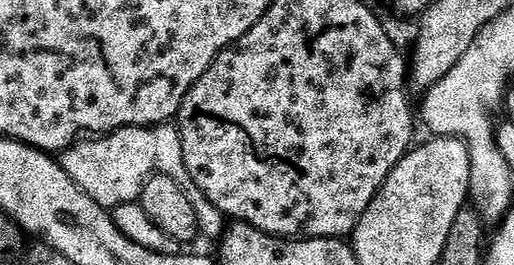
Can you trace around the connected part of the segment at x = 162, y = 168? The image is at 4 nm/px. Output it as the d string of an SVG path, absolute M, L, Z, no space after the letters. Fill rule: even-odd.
M161 124L158 126L127 126L121 130L113 130L111 134L92 136L85 140L77 141L59 155L58 161L61 168L68 173L70 180L82 188L105 210L112 212L116 207L127 202L136 202L144 186L155 174L165 174L174 180L178 180L185 188L192 186L192 177L186 168L186 160L182 152L182 140L180 131L175 125Z

